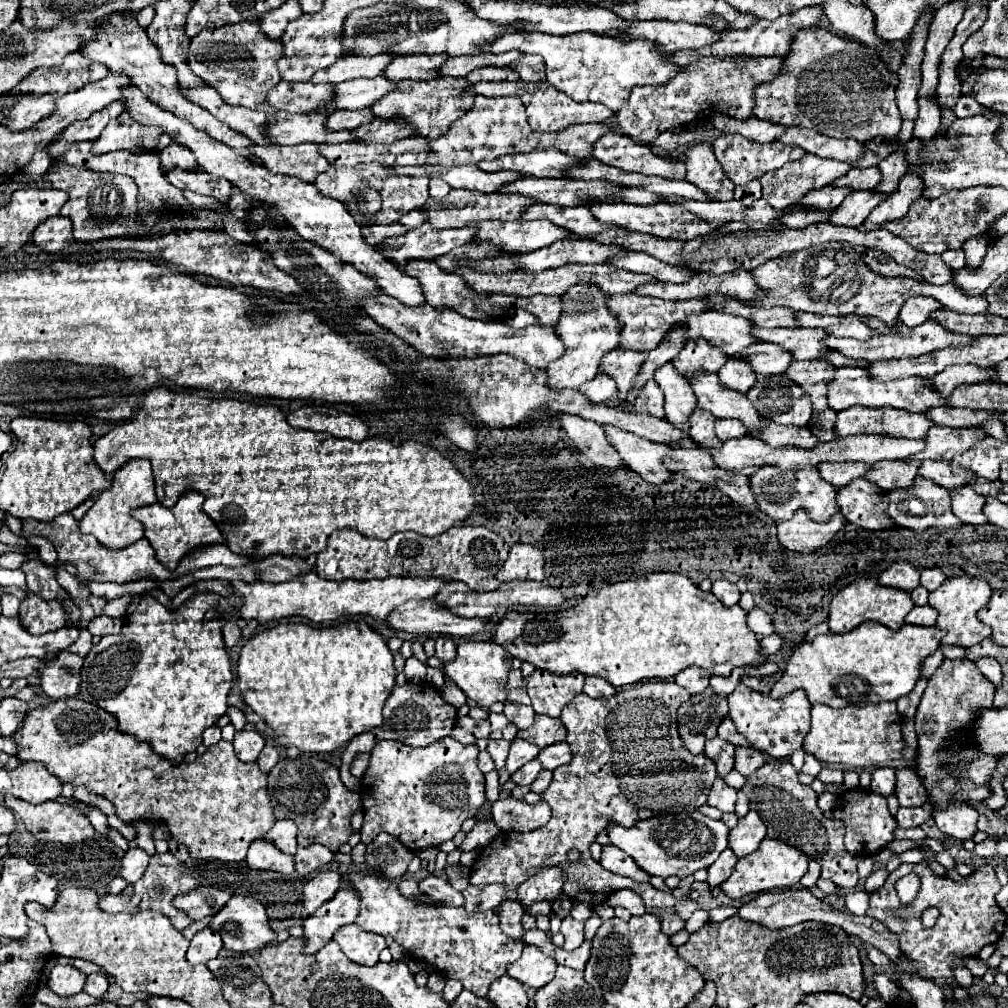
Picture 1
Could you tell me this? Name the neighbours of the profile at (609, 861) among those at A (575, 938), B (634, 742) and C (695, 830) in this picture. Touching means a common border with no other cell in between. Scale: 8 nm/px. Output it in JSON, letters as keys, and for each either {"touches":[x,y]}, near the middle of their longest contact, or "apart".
{"A":"apart","B":{"touches":[603,867]},"C":{"touches":[632,858]}}

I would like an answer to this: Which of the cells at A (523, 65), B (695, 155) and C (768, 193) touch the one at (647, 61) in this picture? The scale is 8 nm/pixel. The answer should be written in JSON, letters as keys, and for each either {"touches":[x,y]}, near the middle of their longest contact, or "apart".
{"A":{"touches":[542,59]},"B":"apart","C":"apart"}

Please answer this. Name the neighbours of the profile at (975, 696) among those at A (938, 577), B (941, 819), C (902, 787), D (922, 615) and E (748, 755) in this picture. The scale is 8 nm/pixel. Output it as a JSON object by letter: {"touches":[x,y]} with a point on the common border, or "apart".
{"A":"apart","B":{"touches":[951,805]},"C":{"touches":[922,785]},"D":"apart","E":"apart"}

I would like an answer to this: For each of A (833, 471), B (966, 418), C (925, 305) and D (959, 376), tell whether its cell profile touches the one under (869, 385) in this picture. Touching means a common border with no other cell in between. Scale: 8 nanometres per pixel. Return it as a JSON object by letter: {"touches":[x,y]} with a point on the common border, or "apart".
{"A":"apart","B":{"touches":[935,407]},"C":"apart","D":{"touches":[937,389]}}

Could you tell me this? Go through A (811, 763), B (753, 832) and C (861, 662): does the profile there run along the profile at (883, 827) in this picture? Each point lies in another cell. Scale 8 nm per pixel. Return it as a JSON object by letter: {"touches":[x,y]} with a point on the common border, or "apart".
{"A":"apart","B":"apart","C":"apart"}

